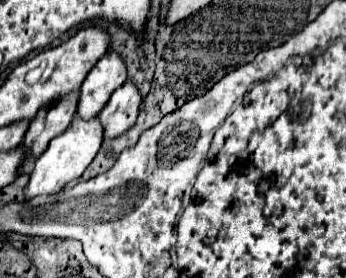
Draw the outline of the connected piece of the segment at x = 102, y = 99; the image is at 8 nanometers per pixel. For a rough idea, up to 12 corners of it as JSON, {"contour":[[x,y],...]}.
{"contour":[[106,53],[80,87],[76,115],[94,119],[114,89],[126,65]]}

